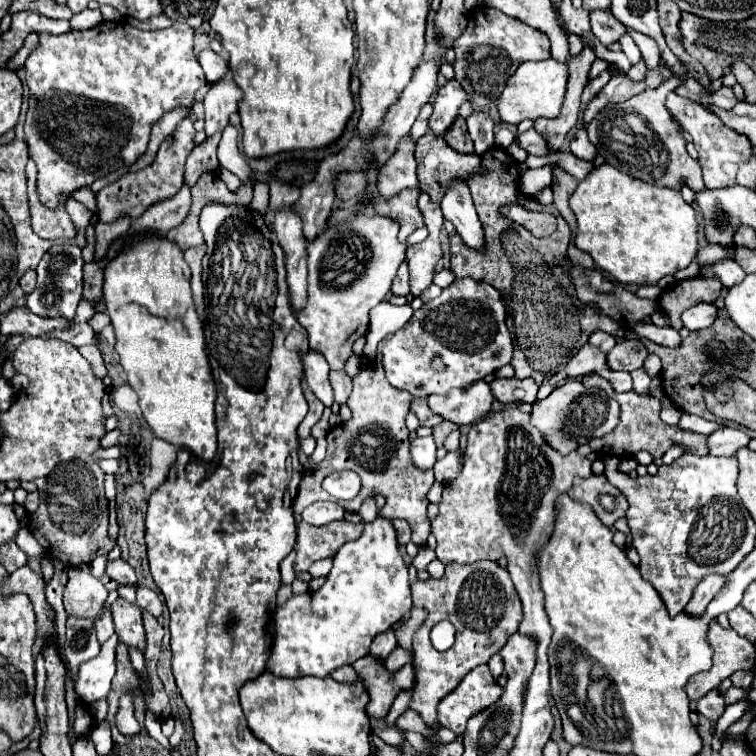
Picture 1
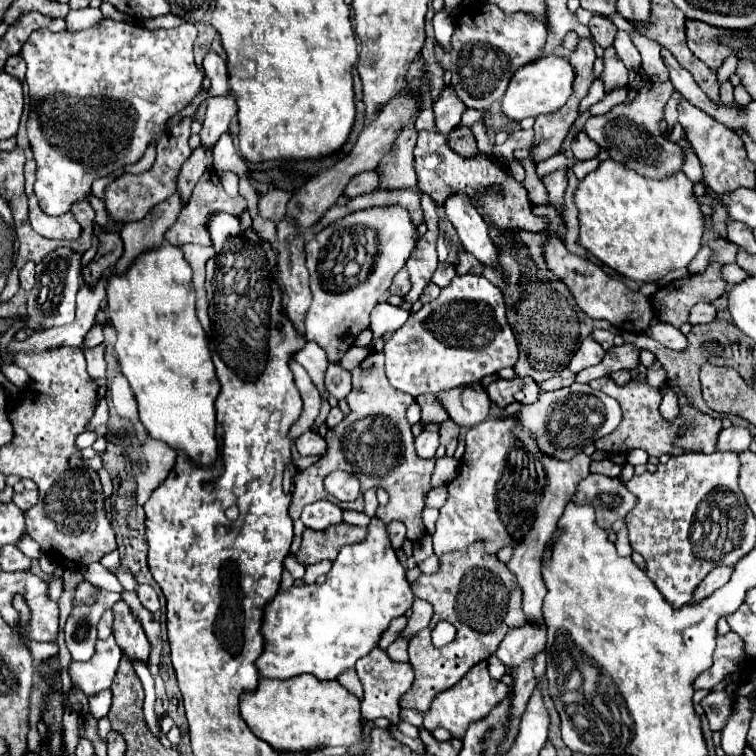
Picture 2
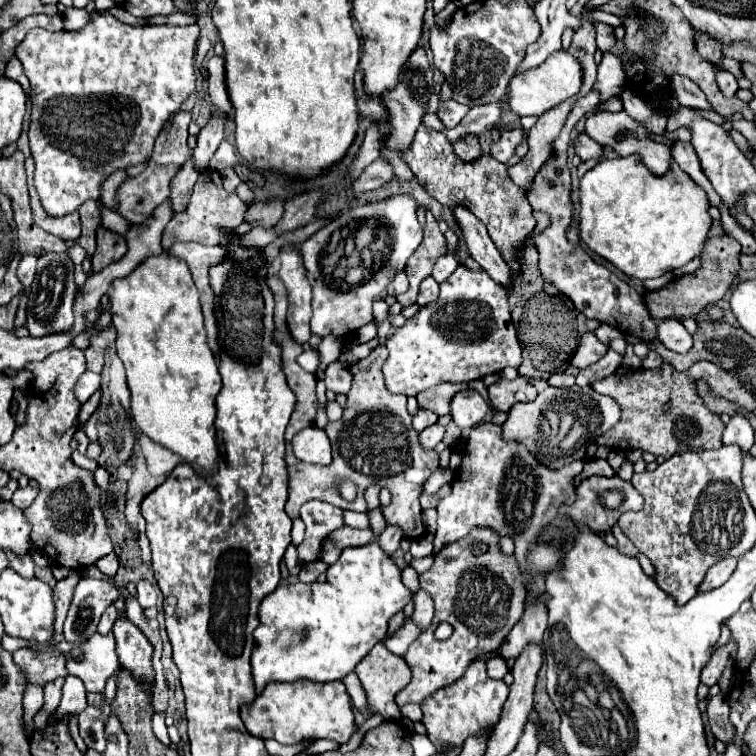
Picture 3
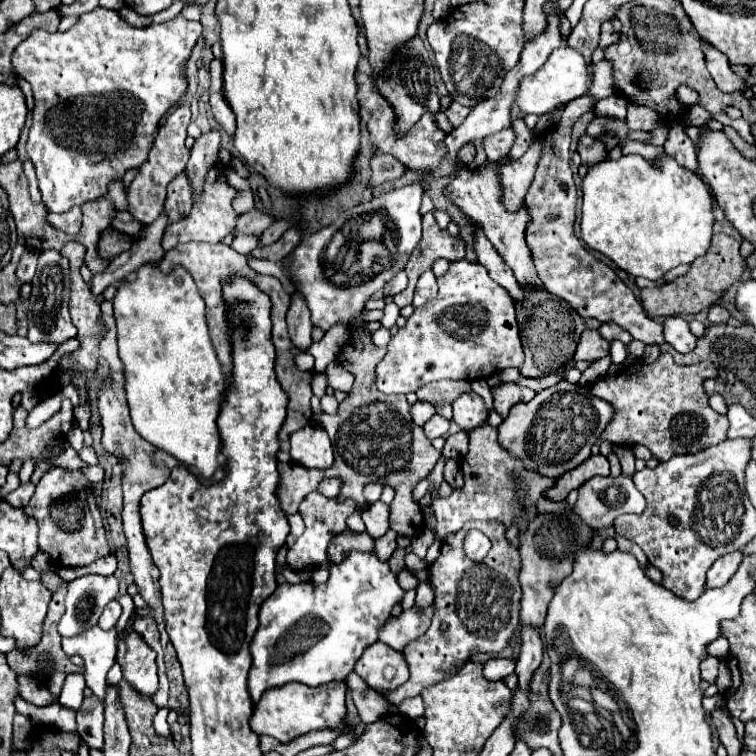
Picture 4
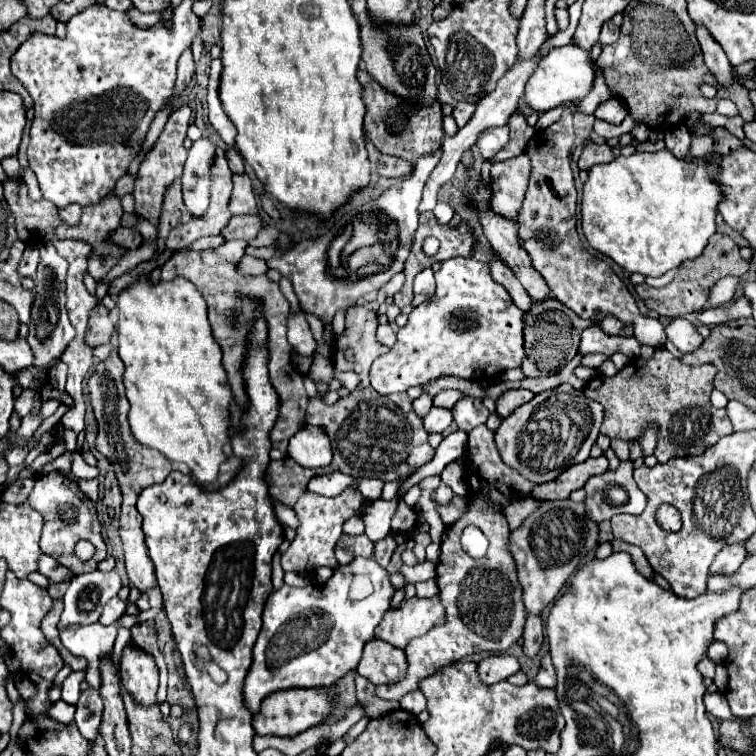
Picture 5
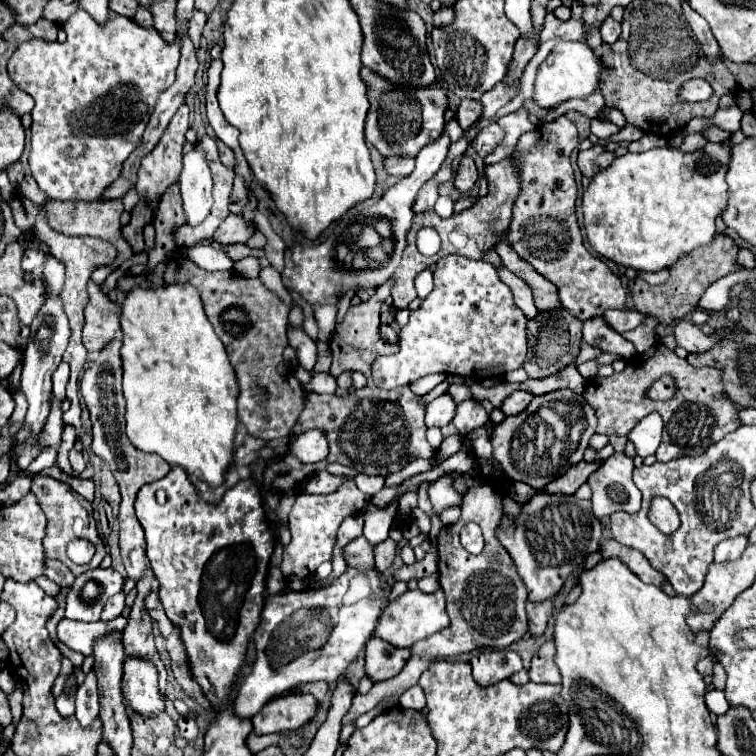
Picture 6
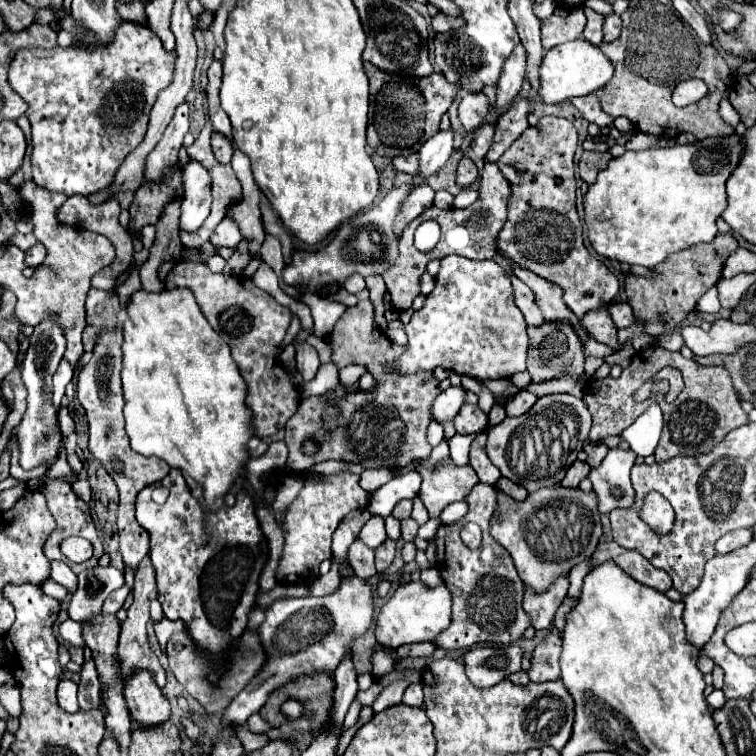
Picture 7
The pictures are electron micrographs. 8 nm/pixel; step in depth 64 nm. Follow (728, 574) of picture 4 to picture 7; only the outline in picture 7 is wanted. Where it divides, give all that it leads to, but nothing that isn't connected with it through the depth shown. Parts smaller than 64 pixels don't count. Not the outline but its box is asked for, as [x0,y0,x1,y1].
[716,528,752,554]

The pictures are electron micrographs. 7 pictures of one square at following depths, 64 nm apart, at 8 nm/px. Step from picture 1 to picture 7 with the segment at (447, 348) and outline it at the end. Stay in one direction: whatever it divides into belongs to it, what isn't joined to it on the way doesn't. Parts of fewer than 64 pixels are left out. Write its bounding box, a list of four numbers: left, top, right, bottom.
[386,254,528,380]

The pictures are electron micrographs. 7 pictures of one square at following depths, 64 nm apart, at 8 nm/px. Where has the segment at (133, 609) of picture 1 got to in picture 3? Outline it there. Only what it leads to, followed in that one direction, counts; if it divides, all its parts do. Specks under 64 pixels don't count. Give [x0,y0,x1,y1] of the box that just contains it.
[114,602,154,680]

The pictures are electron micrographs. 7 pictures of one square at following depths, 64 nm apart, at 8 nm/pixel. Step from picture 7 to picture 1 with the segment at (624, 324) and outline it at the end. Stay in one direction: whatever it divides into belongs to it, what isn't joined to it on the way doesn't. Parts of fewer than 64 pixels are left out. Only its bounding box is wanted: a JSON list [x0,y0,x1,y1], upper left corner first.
[588,332,616,354]

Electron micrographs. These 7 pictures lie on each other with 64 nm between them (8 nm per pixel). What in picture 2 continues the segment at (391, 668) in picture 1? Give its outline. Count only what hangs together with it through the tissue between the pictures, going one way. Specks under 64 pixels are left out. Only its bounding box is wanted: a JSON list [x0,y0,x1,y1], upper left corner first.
[386,638,408,662]

